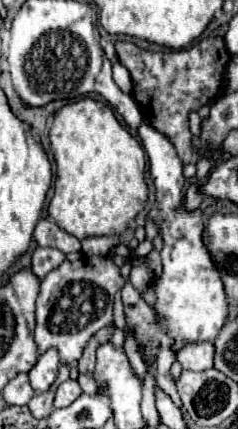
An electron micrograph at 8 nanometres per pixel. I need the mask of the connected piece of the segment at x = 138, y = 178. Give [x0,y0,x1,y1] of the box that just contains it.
[47,98,149,240]

